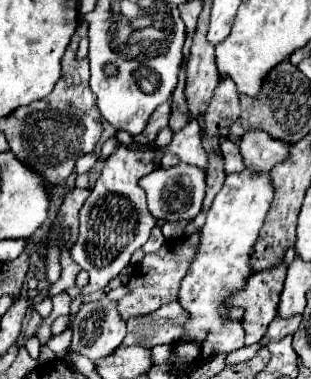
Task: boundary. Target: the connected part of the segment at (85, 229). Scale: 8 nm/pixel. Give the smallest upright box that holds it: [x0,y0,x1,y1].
[72,142,158,296]

